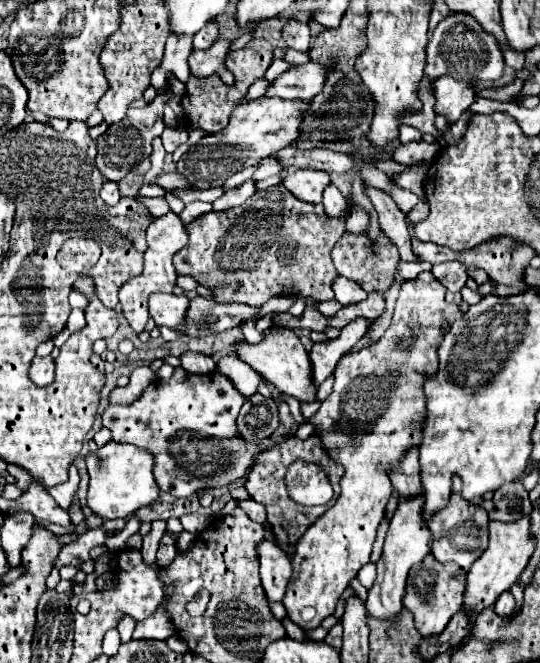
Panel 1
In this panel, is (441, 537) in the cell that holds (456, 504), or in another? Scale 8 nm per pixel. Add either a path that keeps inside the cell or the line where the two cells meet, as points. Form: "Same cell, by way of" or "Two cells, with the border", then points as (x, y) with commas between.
Same cell, by way of (451, 521)

